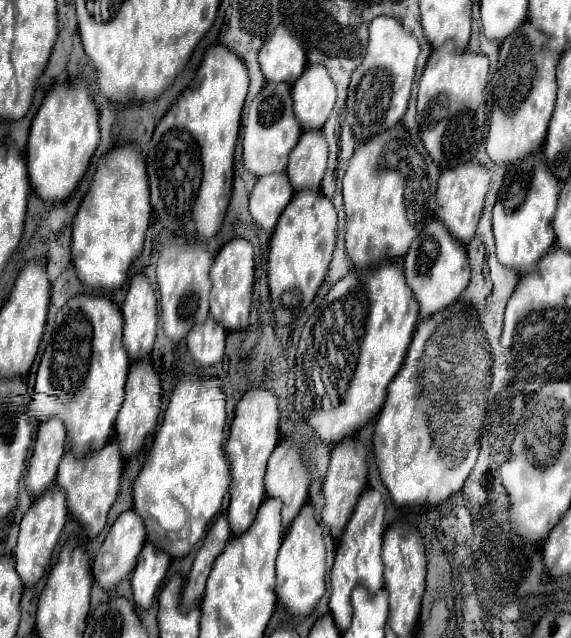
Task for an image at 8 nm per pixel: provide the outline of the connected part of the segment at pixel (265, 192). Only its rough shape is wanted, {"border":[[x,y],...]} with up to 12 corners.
{"border":[[286,172],[260,176],[250,216],[272,232],[292,194]]}

